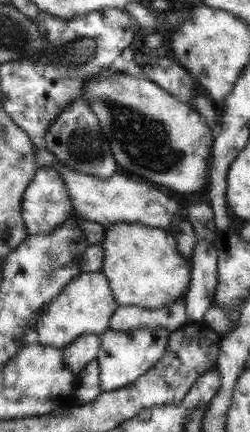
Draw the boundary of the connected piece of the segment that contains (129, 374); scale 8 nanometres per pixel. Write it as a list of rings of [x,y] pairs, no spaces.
[[[141,328],[128,332],[108,329],[100,336],[99,352],[96,358],[100,370],[101,393],[123,388],[143,376],[153,364],[157,364],[167,350],[170,331],[164,328]]]

